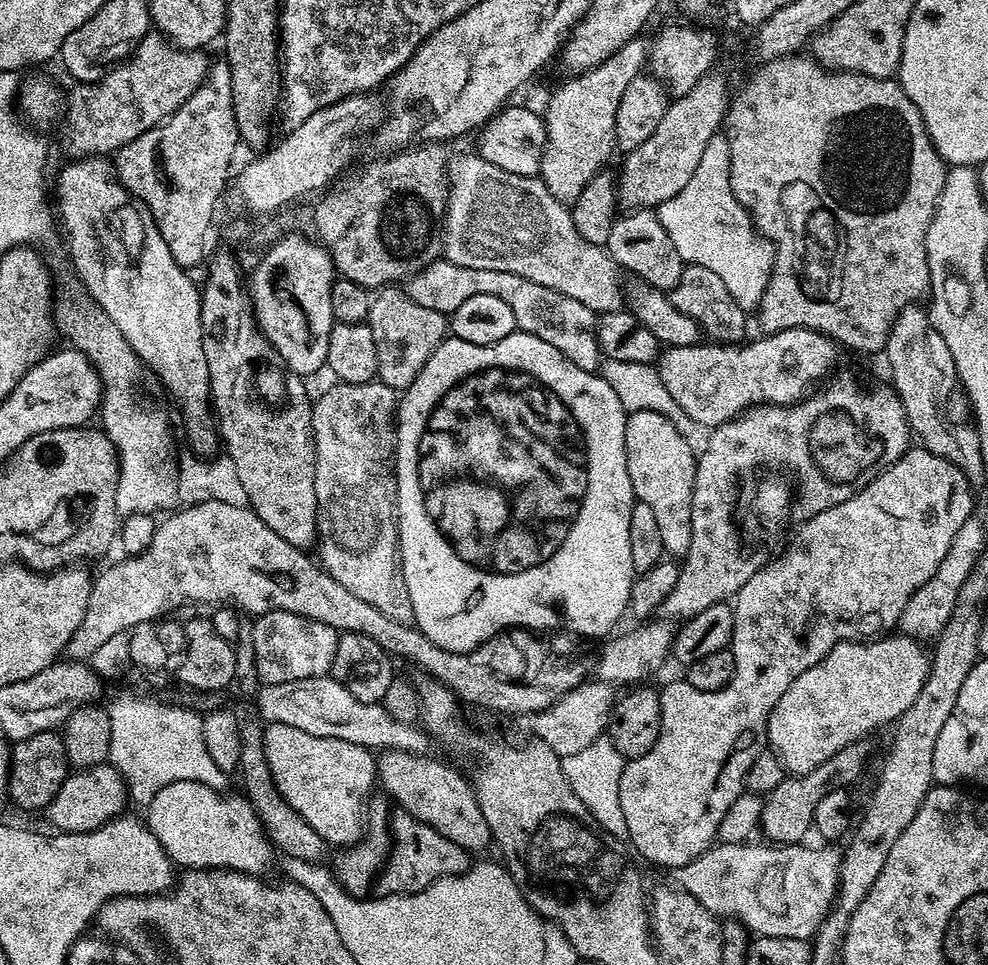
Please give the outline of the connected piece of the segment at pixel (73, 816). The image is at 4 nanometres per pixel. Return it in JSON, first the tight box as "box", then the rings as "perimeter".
{"box":[46,762,129,832],"perimeter":[[[105,762],[73,771],[56,797],[48,803],[46,815],[56,832],[93,832],[121,815],[125,811],[124,803],[129,803],[129,800],[128,788],[120,772],[113,764]]]}

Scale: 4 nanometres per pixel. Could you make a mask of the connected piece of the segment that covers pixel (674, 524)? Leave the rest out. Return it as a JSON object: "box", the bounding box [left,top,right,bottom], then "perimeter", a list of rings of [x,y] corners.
{"box":[626,410,697,558],"perimeter":[[[650,410],[634,412],[626,422],[626,466],[632,483],[632,495],[650,506],[665,553],[683,558],[690,550],[690,502],[694,498],[697,457],[678,434],[674,422]]]}

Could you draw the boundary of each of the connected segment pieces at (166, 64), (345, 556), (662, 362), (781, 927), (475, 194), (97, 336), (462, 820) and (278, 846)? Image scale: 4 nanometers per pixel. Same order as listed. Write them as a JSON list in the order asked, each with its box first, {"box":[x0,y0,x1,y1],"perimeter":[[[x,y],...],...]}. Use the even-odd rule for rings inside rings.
[{"box":[62,30,210,158],"perimeter":[[[152,30],[135,45],[131,56],[117,63],[111,70],[95,82],[80,82],[72,93],[67,93],[66,107],[62,112],[64,124],[64,144],[72,158],[104,158],[115,153],[132,140],[137,140],[146,130],[156,127],[168,117],[173,116],[198,90],[198,86],[208,75],[210,60],[200,50],[185,50],[164,39],[159,32]]]},{"box":[312,379,414,624],"perimeter":[[[379,379],[372,380],[369,384],[346,384],[343,382],[336,382],[333,383],[333,385],[333,388],[326,389],[320,397],[315,397],[312,406],[312,439],[316,442],[316,477],[314,478],[314,494],[316,495],[318,549],[320,548],[320,556],[318,555],[318,560],[324,571],[330,574],[330,578],[334,578],[334,582],[342,582],[342,586],[346,586],[346,590],[350,590],[350,594],[362,598],[362,602],[370,602],[370,606],[374,606],[374,610],[382,610],[382,614],[386,614],[386,618],[390,618],[394,622],[412,624],[414,621],[414,606],[410,602],[410,590],[406,590],[406,582],[404,581],[404,575],[400,569],[400,533],[398,531],[398,505],[396,502],[396,425],[398,423],[398,392],[397,389],[380,383]]]},{"box":[658,328,838,430],"perimeter":[[[787,328],[761,337],[761,340],[749,339],[739,346],[701,342],[690,346],[664,348],[658,360],[662,386],[670,390],[674,402],[678,402],[678,406],[682,406],[682,410],[686,410],[686,414],[690,414],[694,422],[702,422],[702,426],[711,430],[720,424],[730,422],[735,416],[741,416],[743,412],[756,407],[757,404],[785,405],[803,400],[829,375],[827,372],[836,364],[836,352],[838,353],[836,341],[815,332],[813,328]]]},{"box":[670,843,841,941],"perimeter":[[[717,843],[686,866],[671,869],[670,876],[673,876],[671,879],[674,881],[675,887],[698,898],[698,902],[702,902],[702,906],[706,906],[709,914],[717,918],[739,920],[749,933],[756,936],[798,938],[811,941],[820,928],[820,924],[831,912],[836,899],[836,890],[840,886],[841,849],[836,846],[804,848],[803,843],[783,846],[752,843]]]},{"box":[443,154,626,314],"perimeter":[[[478,154],[460,156],[448,165],[448,209],[444,212],[443,259],[458,266],[470,266],[474,270],[506,270],[506,274],[518,274],[538,282],[538,286],[550,286],[558,294],[566,294],[582,302],[591,312],[603,314],[618,312],[626,304],[626,288],[620,285],[621,269],[601,245],[586,242],[578,234],[572,221],[572,209],[558,202],[539,175],[510,174],[510,170],[498,170],[486,158]]]},{"box":[54,299,178,517],"perimeter":[[[59,299],[55,303],[54,312],[58,320],[60,315],[64,332],[68,335],[67,343],[83,352],[99,374],[102,403],[98,409],[98,420],[101,420],[99,423],[102,430],[116,448],[120,461],[116,483],[117,513],[126,517],[135,512],[160,514],[165,510],[175,509],[178,504],[178,468],[168,461],[172,456],[168,449],[172,444],[172,428],[168,425],[168,416],[156,408],[132,400],[132,364],[139,363],[137,354],[126,342],[126,338],[122,338],[122,330],[118,330],[114,322],[110,322],[106,313],[95,306],[87,307],[84,308],[80,302],[72,305]]]},{"box":[376,749,491,852],"perimeter":[[[383,749],[377,755],[376,761],[377,779],[380,786],[396,800],[399,807],[407,810],[414,819],[430,826],[438,831],[443,837],[457,843],[469,852],[484,849],[491,843],[491,832],[486,823],[486,818],[482,815],[482,808],[478,806],[475,789],[468,781],[456,770],[438,760],[430,759],[429,755],[410,751],[400,751]]]},{"box":[239,722,328,863],"perimeter":[[[259,722],[241,723],[239,748],[239,775],[242,774],[243,793],[257,812],[264,831],[272,846],[284,856],[301,858],[303,861],[321,863],[328,850],[327,841],[314,830],[312,824],[301,818],[280,793],[273,782],[272,771],[265,758],[265,727]],[[281,851],[281,852],[280,852]]]}]

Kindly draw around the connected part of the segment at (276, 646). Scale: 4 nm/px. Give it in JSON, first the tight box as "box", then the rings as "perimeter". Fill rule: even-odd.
{"box":[254,612,338,684],"perimeter":[[[267,612],[265,616],[255,617],[254,621],[254,658],[257,674],[264,684],[298,682],[298,678],[331,673],[338,639],[336,629],[293,612]]]}

